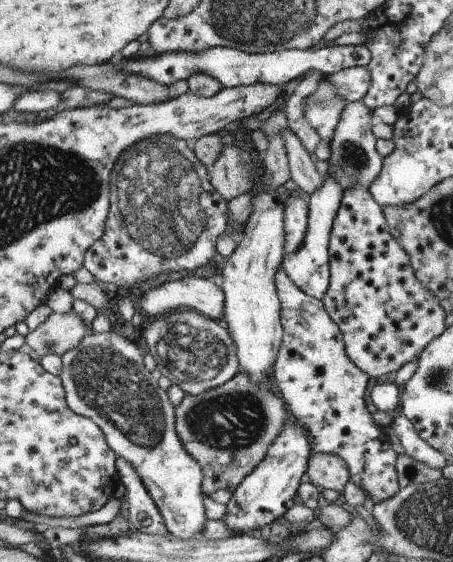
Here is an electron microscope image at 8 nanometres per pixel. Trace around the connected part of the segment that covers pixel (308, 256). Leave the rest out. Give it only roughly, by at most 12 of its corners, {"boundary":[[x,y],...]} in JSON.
{"boundary":[[326,174],[307,202],[302,246],[280,265],[320,301],[329,287],[327,246],[343,190]]}

